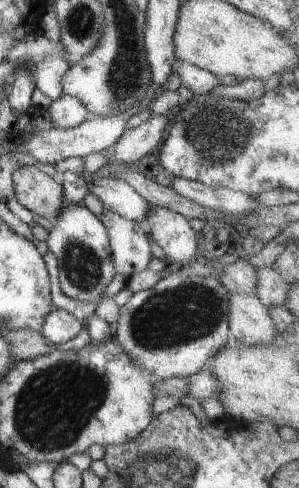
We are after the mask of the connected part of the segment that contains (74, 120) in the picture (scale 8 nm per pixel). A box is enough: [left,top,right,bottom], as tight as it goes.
[46,94,90,129]

